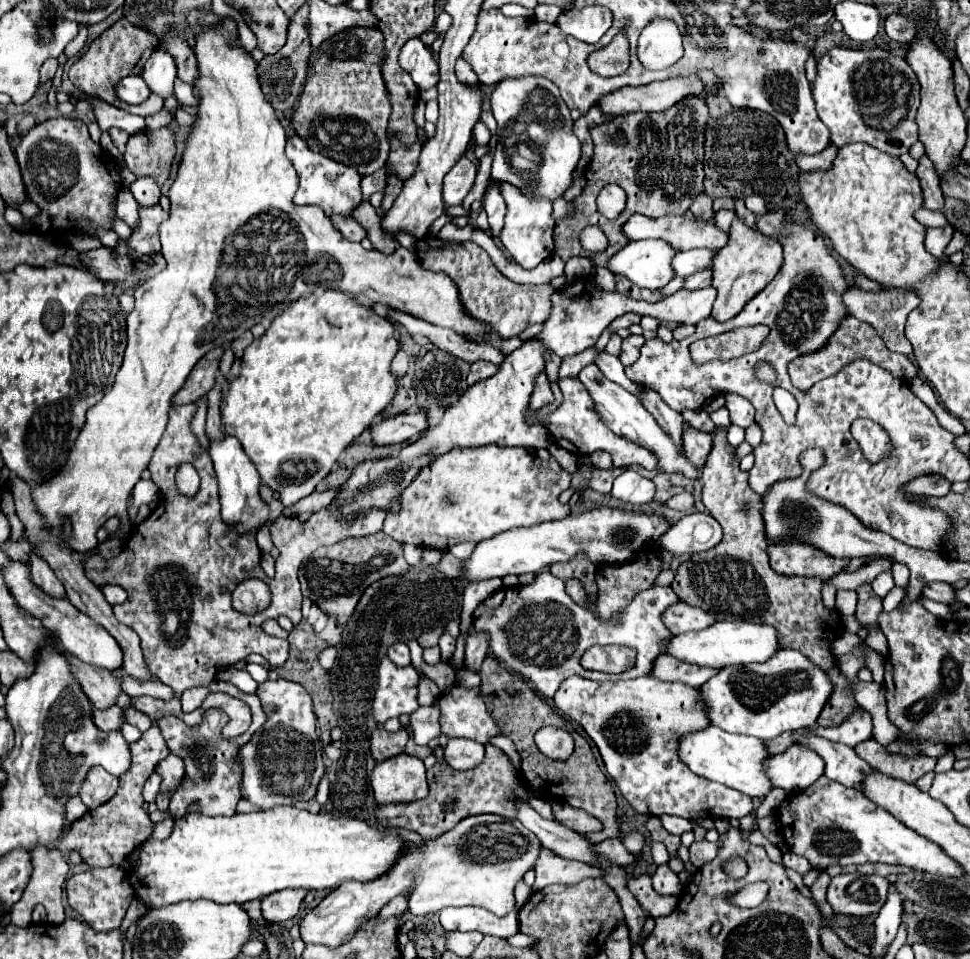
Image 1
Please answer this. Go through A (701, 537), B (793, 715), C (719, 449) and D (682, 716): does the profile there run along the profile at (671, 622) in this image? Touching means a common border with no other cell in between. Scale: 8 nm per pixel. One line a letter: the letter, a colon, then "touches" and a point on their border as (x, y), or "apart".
A: apart
B: apart
C: touches (700, 608)
D: apart

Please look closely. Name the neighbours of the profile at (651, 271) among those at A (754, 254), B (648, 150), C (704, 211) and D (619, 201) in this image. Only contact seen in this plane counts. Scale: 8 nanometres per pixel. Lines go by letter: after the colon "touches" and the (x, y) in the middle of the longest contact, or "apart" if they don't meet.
A: apart
B: touches (615, 253)
C: apart
D: apart

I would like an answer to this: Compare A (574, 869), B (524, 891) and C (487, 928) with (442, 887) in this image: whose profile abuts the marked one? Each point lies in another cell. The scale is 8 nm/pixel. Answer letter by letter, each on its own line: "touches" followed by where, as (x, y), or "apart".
A: touches (537, 857)
B: touches (514, 894)
C: touches (477, 906)

